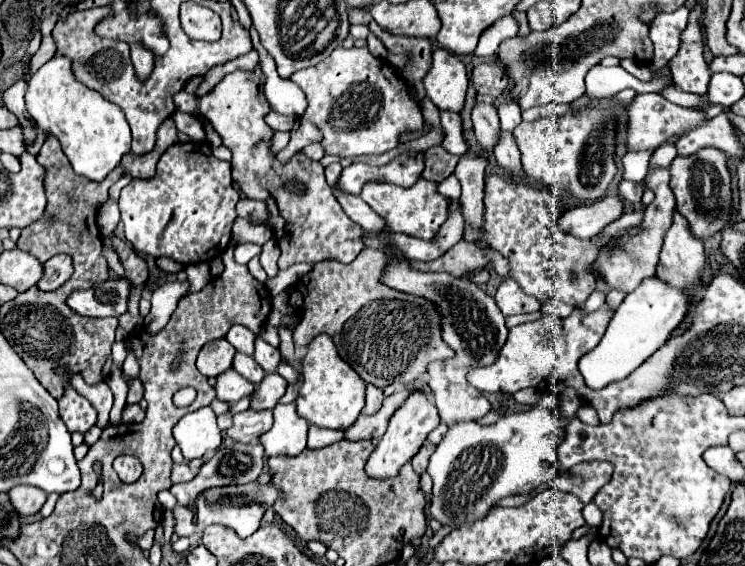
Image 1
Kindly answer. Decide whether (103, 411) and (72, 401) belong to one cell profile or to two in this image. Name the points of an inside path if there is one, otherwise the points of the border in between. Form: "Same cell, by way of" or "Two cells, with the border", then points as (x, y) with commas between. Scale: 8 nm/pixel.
Two cells, with the border (68, 382), (79, 395), (86, 397), (95, 408), (96, 416), (98, 417), (95, 426)

